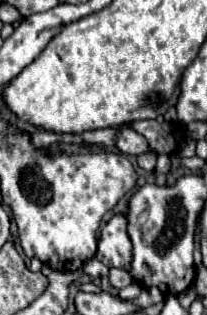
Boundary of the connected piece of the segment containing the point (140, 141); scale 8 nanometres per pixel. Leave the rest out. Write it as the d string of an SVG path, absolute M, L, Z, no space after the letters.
M121 127L117 133L117 141L115 147L123 153L123 155L141 155L145 151L149 151L149 145L145 141L145 137L141 133L137 133L133 127Z

